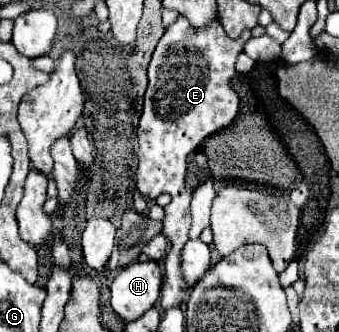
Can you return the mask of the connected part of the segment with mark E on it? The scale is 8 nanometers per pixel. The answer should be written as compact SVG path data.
M178 18L160 38L154 54L152 54L152 62L148 66L148 90L144 96L144 110L140 116L140 124L138 124L138 168L136 168L136 186L142 192L142 196L146 198L158 198L160 194L170 194L172 202L164 206L164 230L162 234L170 240L172 248L164 260L164 288L162 288L162 296L160 296L160 304L162 308L170 308L176 306L180 302L180 290L184 286L182 274L180 274L180 250L188 240L188 228L190 228L190 200L192 200L192 192L186 190L184 186L184 178L186 178L186 166L188 166L188 154L194 152L202 140L206 140L208 136L228 128L228 124L232 124L232 120L238 114L238 96L232 90L232 78L236 74L234 64L238 54L244 50L244 44L250 40L250 30L244 30L240 34L238 40L232 40L222 24L210 24L206 30L194 30L186 18Z

